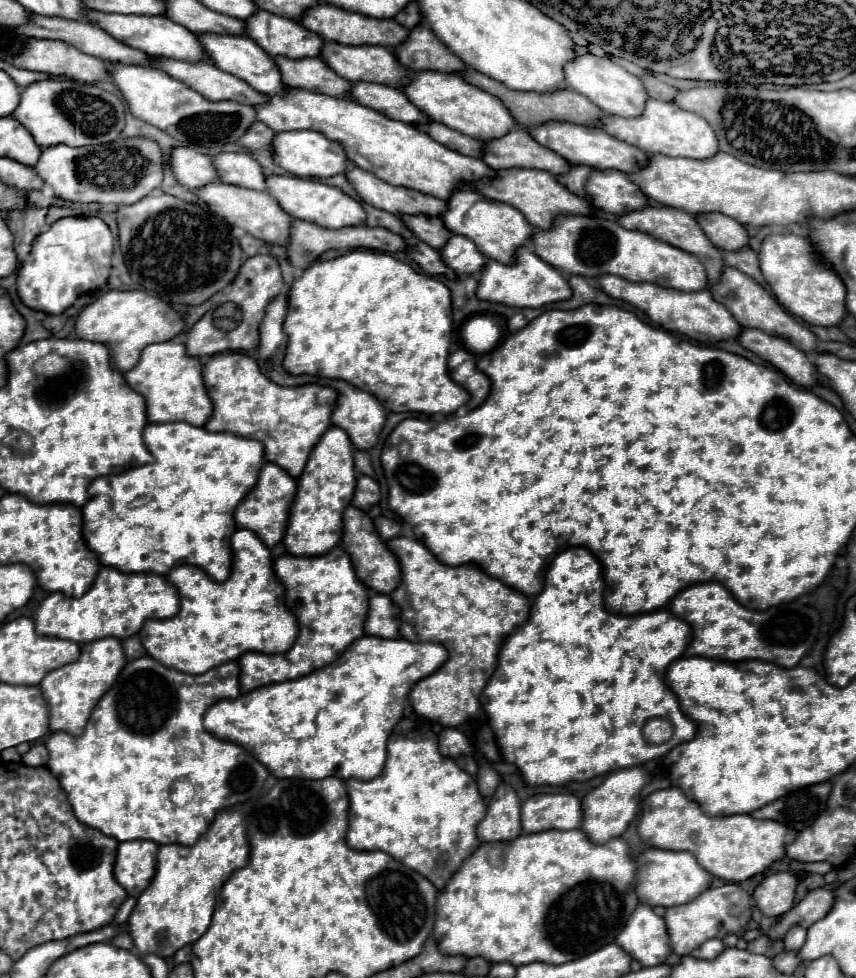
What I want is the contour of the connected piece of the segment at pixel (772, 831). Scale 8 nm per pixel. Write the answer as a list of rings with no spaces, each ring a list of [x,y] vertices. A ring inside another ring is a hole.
[[[679,788],[657,790],[643,800],[637,832],[653,848],[693,852],[707,872],[729,882],[743,882],[763,874],[773,862],[785,858],[785,846],[797,838],[793,828],[775,820],[757,820],[749,814],[709,816]]]

